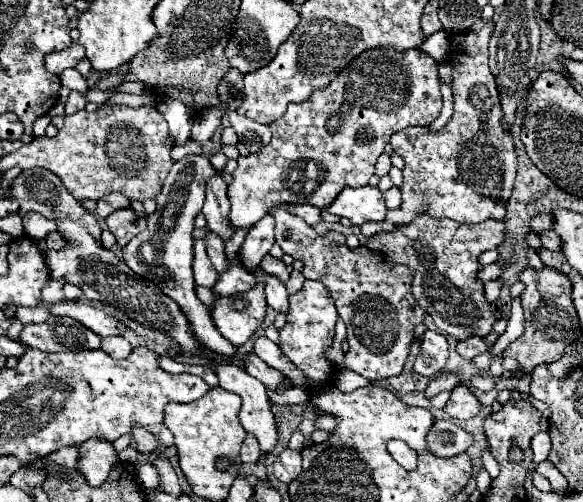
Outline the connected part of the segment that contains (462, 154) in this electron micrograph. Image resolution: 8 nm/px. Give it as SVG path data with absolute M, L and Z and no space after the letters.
M478 18L472 28L452 34L448 62L452 66L450 88L454 96L454 114L438 132L432 132L428 126L418 126L392 134L390 146L406 162L402 170L404 182L400 186L402 206L388 210L388 216L380 224L362 224L362 234L366 238L408 224L420 212L446 216L462 224L504 218L506 200L512 196L516 178L516 150L510 132L504 132L500 126L500 98L488 68L488 42L492 32L494 22Z

